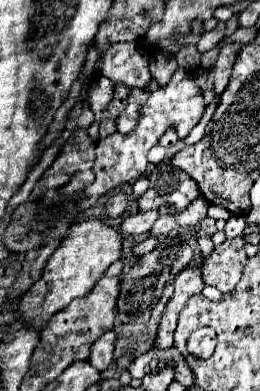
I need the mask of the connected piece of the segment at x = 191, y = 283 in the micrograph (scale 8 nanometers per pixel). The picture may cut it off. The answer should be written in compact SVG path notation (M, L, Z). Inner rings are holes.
M187 263L173 279L173 295L167 301L167 307L161 317L159 325L159 339L155 341L155 349L167 349L173 345L173 331L175 331L175 321L187 301L193 295L199 295L205 287L203 275L201 275L201 263Z

